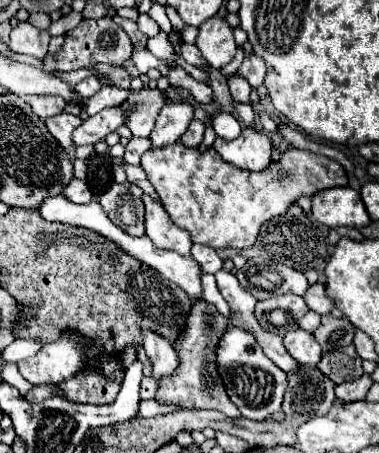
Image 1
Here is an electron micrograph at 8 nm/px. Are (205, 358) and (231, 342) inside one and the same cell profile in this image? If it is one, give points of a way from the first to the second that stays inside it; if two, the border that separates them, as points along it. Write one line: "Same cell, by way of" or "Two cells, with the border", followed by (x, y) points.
Two cells, with the border (230, 323), (223, 337), (217, 342), (215, 360), (218, 364), (218, 373), (222, 378), (227, 396), (236, 406), (236, 409), (240, 410), (242, 417)

